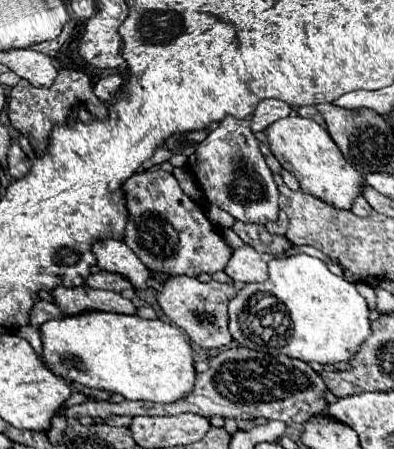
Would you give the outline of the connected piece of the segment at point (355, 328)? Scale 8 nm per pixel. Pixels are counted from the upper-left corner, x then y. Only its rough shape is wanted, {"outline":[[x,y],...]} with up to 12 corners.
{"outline":[[295,254],[229,302],[241,346],[349,362],[371,334],[355,284]]}

